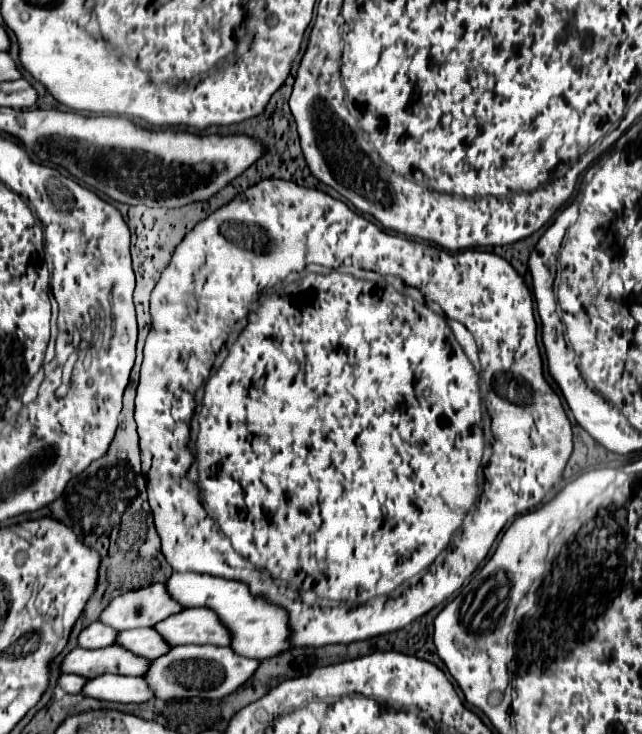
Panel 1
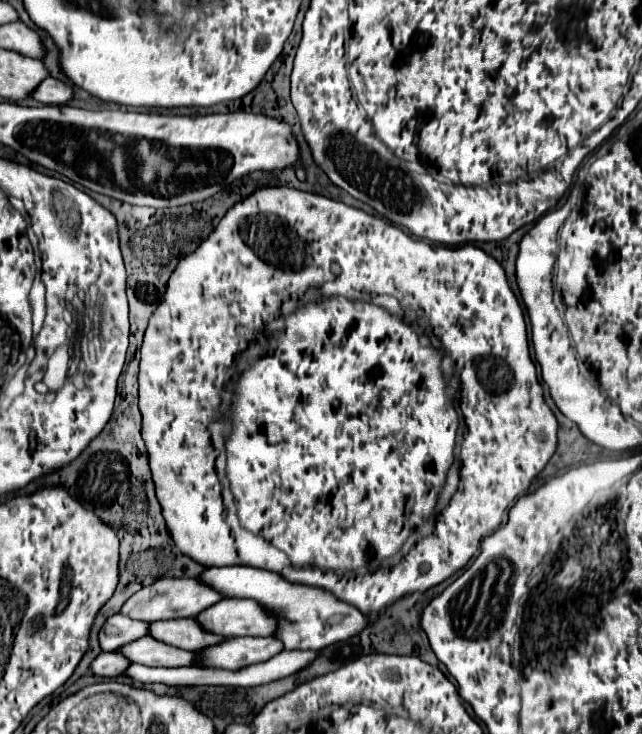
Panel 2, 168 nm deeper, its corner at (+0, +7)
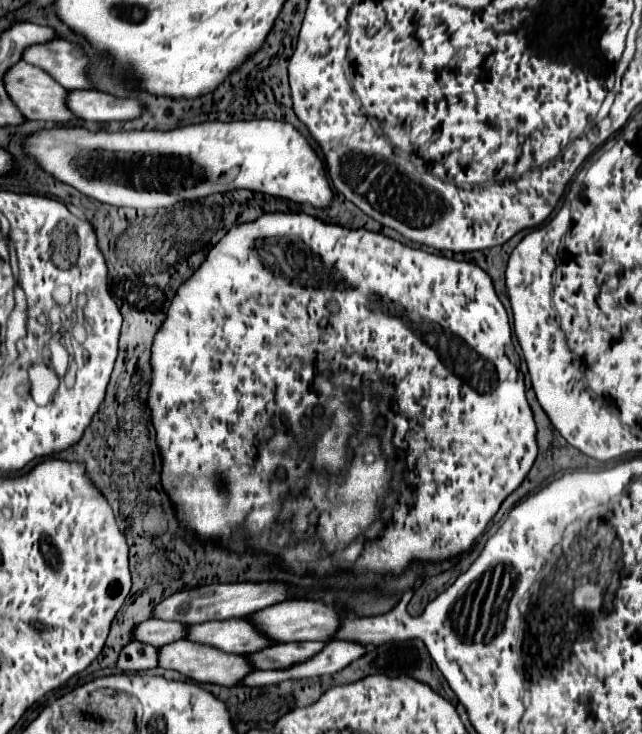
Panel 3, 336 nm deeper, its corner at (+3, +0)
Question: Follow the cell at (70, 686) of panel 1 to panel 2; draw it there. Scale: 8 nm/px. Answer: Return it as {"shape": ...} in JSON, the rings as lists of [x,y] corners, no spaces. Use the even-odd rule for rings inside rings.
{"shape":[[[101,652],[89,666],[93,676],[105,676],[115,678],[123,672],[123,668],[129,666],[129,660],[117,652]]]}

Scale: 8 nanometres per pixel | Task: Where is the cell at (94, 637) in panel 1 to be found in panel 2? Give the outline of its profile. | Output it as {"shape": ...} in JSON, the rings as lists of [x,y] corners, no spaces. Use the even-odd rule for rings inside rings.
{"shape":[[[113,614],[105,620],[103,630],[99,632],[99,646],[105,652],[117,650],[119,646],[133,642],[141,636],[147,636],[147,622],[139,622],[139,620],[131,620],[123,614]]]}

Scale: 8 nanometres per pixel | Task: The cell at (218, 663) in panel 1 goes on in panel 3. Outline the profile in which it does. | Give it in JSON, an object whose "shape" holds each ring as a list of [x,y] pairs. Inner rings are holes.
{"shape":[[[304,641],[304,643],[280,643],[276,647],[268,647],[256,655],[248,655],[254,667],[258,669],[286,669],[294,667],[298,663],[304,663],[312,659],[316,653],[320,653],[326,647],[326,643],[316,641]]]}

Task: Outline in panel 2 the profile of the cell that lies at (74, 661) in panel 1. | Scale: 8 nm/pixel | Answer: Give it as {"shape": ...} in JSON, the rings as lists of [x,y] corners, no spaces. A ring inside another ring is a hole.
{"shape":[[[143,636],[131,644],[125,644],[123,648],[117,648],[115,652],[123,652],[127,660],[145,666],[191,666],[195,658],[193,652],[167,646],[151,636]]]}

